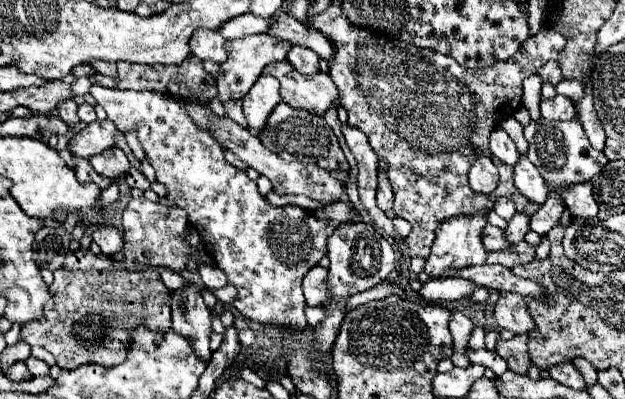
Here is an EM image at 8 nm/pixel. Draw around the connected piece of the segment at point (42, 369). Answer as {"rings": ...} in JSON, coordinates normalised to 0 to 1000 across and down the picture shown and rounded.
{"rings":[[[45,895],[42,900],[42,915],[45,915],[45,930],[61,945],[61,940],[80,940],[80,915],[74,905],[64,905],[58,895]]]}

